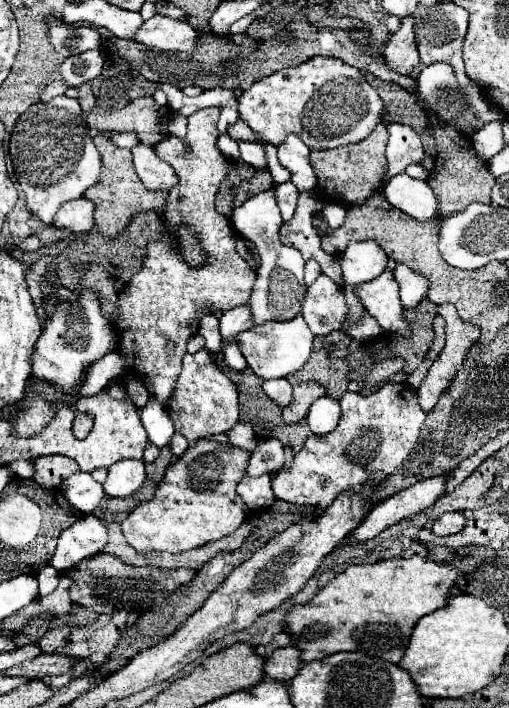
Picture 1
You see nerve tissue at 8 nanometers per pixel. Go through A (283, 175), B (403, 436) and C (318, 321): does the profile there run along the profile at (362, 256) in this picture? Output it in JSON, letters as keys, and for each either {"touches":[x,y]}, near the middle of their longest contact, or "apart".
{"A":"apart","B":"apart","C":{"touches":[346,303]}}

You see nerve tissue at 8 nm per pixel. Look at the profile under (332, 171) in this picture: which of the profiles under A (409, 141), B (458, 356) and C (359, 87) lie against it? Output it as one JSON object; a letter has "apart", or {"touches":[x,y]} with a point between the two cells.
{"A":{"touches":[385,151]},"B":"apart","C":{"touches":[348,142]}}

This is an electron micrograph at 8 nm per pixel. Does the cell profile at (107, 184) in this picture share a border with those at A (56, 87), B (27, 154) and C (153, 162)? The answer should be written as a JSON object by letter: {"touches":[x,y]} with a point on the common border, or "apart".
{"A":"apart","B":{"touches":[101,164]},"C":{"touches":[140,178]}}

